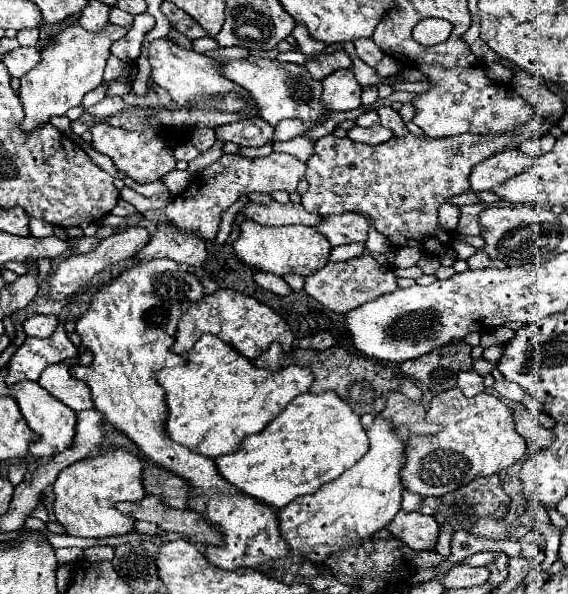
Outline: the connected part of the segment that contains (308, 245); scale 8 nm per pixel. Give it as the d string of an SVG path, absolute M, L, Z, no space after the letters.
M244 221L240 239L234 243L236 255L254 267L260 267L264 271L286 275L286 273L300 273L304 277L316 273L328 263L332 245L328 245L328 239L318 233L312 227L306 225L288 225L288 227L260 227L258 223Z

